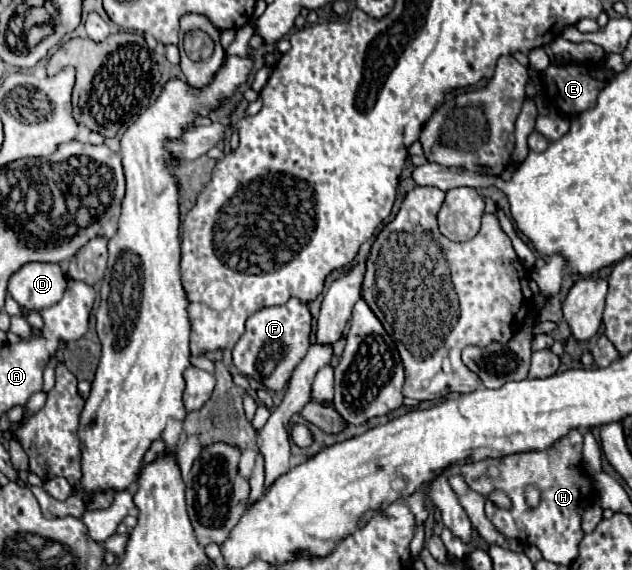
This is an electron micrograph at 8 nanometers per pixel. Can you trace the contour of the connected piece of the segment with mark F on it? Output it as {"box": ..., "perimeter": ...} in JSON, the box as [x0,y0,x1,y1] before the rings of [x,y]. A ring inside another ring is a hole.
{"box":[233,299,311,391],"perimeter":[[[289,299],[287,305],[263,307],[247,319],[245,333],[233,347],[233,363],[243,373],[263,383],[271,391],[283,391],[293,377],[293,369],[303,361],[309,349],[311,313],[305,303]]]}

